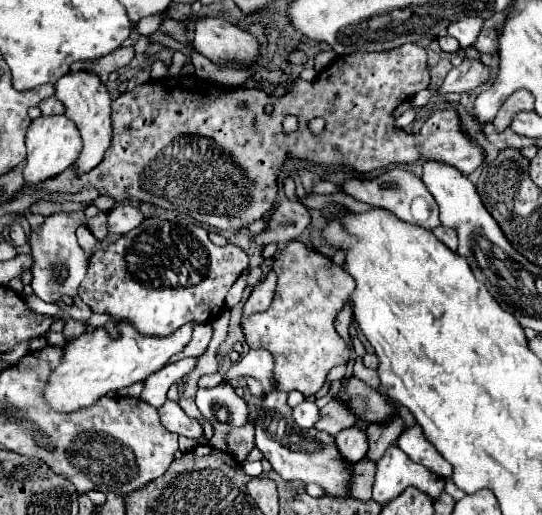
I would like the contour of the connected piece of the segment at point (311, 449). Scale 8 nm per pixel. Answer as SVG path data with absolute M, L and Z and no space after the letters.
M271 392L263 398L259 406L259 414L253 420L255 426L255 446L263 452L263 456L271 462L273 470L283 480L301 480L303 484L319 484L325 488L329 496L347 498L349 488L349 466L341 460L335 440L327 436L327 432L317 432L315 428L299 428L291 416L291 408L287 406L285 392Z

